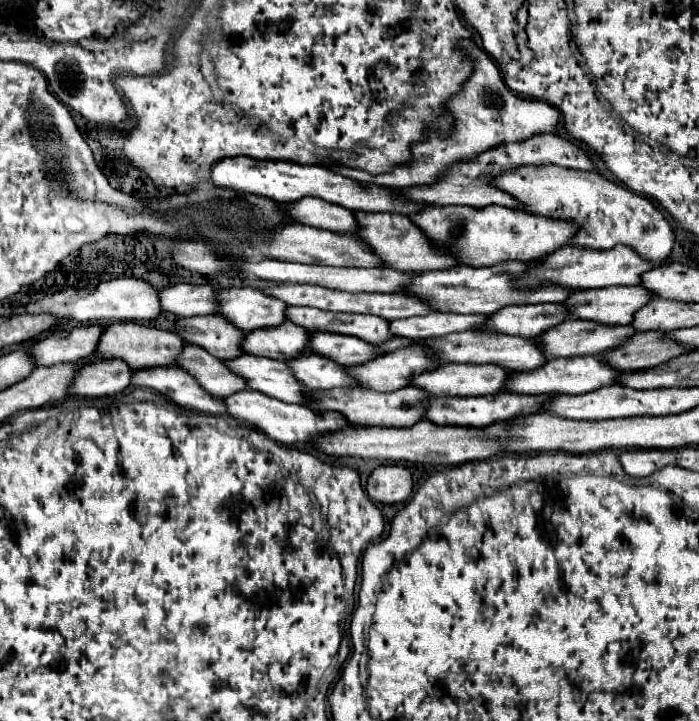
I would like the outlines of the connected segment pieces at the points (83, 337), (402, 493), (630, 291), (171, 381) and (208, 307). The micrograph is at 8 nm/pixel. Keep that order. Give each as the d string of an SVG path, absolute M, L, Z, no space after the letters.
M75 326L75 328L59 328L49 332L43 340L31 346L31 354L37 366L49 366L57 362L75 362L85 358L93 350L97 350L99 336L103 334L103 326Z
M383 464L371 472L365 488L371 500L381 504L397 504L405 502L411 496L413 480L405 466Z
M611 286L577 292L565 300L565 306L573 318L601 324L631 324L631 316L651 300L655 298L643 286Z
M175 366L135 370L131 386L151 388L187 410L205 414L223 414L223 404L219 404L219 398L209 392L203 392L195 376Z
M175 284L161 288L161 308L177 316L217 314L217 288L211 284Z

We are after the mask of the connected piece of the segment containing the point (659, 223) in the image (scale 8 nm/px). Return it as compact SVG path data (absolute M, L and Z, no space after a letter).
M533 166L505 170L493 184L525 202L525 210L533 214L579 222L581 230L571 240L571 244L575 246L603 250L625 244L653 262L665 260L675 246L675 232L669 220L647 196L631 192L629 188L607 180L601 174L557 166Z

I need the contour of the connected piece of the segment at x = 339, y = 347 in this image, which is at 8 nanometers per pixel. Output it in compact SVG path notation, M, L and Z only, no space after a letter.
M311 332L309 348L313 354L327 356L347 368L355 364L365 364L367 360L373 360L379 356L379 350L375 344L355 340L353 336L339 336L329 332Z

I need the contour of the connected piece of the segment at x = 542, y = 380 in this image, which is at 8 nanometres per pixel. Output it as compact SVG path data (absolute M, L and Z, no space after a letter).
M577 356L575 360L549 360L545 366L537 368L537 370L515 372L513 376L509 376L509 380L505 384L505 392L517 392L517 394L587 394L587 392L593 392L597 388L611 386L615 376L619 376L619 372L615 372L615 368L607 368L599 356Z

